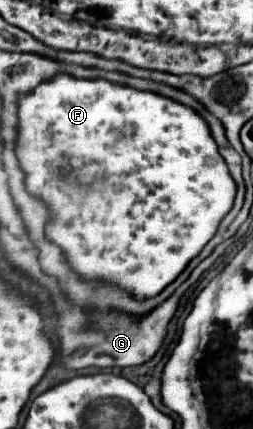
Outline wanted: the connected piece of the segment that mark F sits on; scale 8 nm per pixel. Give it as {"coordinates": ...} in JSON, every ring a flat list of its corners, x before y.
{"coordinates":[[56,74,52,80,40,82,32,92,20,94,20,98,16,98,16,104,18,104,16,158,20,162,20,168,26,174,26,180,24,180,26,190,46,202,46,206,52,214,52,220,44,228,46,238,50,242,56,242,58,248,62,248,64,258,68,258,66,262,78,274,78,278,82,282,112,284,112,286,122,288,136,300,148,300,148,298,158,296,170,282,174,282,182,274,182,270,188,266,188,262,192,258,196,258,202,252,202,248,212,240,222,218,230,212,230,208,234,204,236,182,230,176,228,166,218,152,218,146,212,138,208,122,204,122,204,118,200,114,196,114,192,108,188,108,168,96,160,96,160,94,154,94,148,90,134,90,130,86,114,84,114,82,108,82,102,78,86,80,86,78,70,76,70,74]]}

